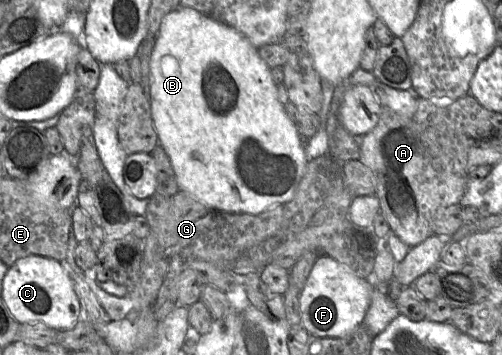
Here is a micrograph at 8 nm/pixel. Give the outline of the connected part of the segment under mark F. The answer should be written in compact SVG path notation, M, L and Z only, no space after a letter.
M320 254L299 295L303 328L311 337L348 336L363 324L374 290L367 278L357 276L347 266L325 254Z

